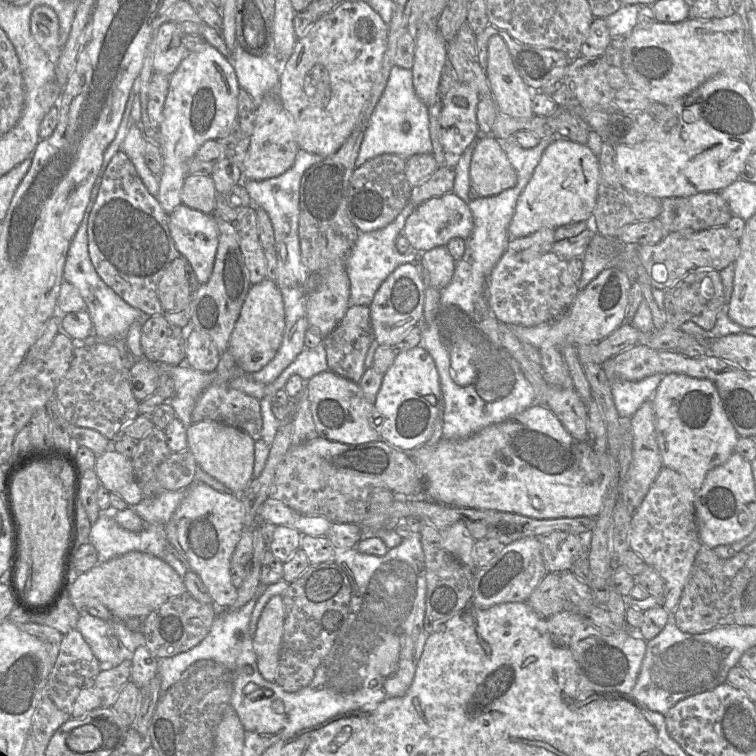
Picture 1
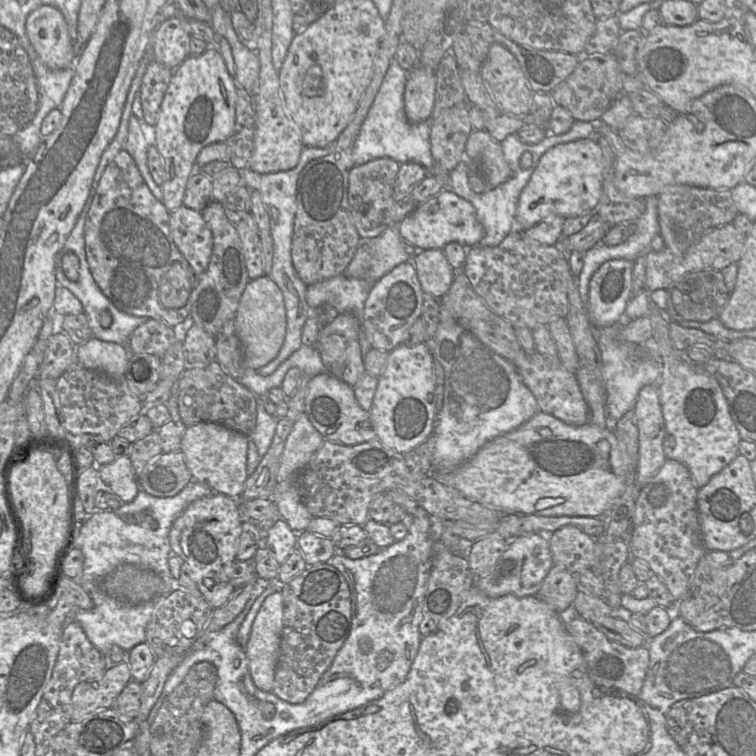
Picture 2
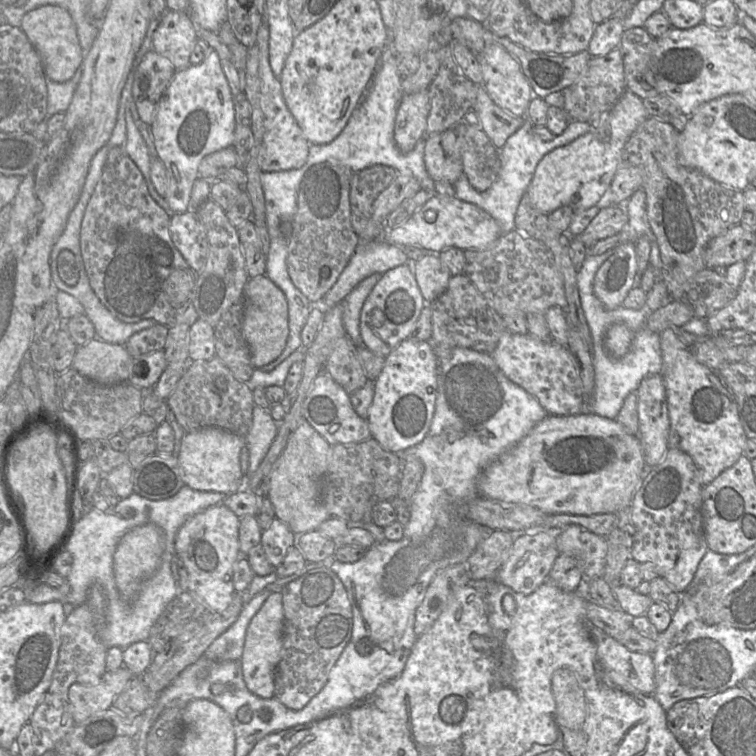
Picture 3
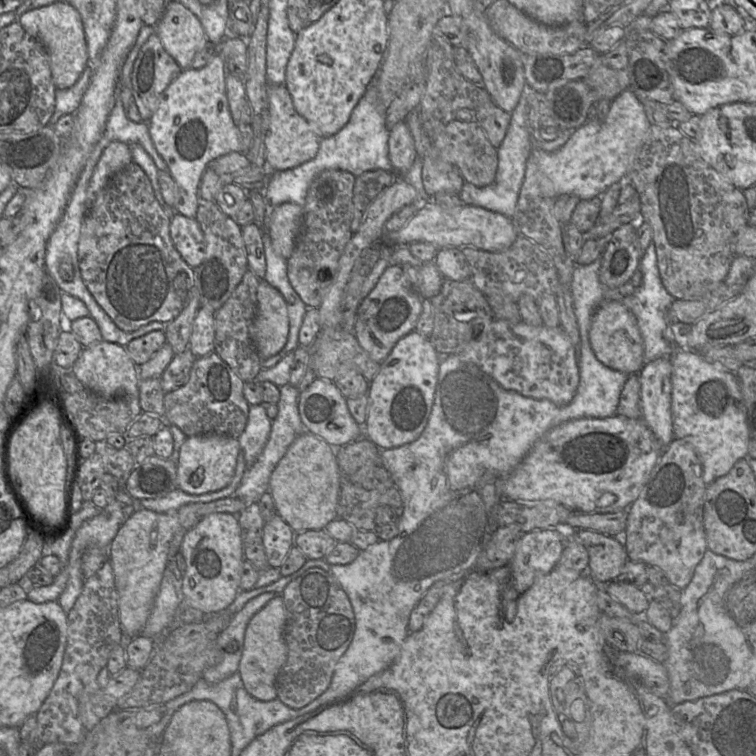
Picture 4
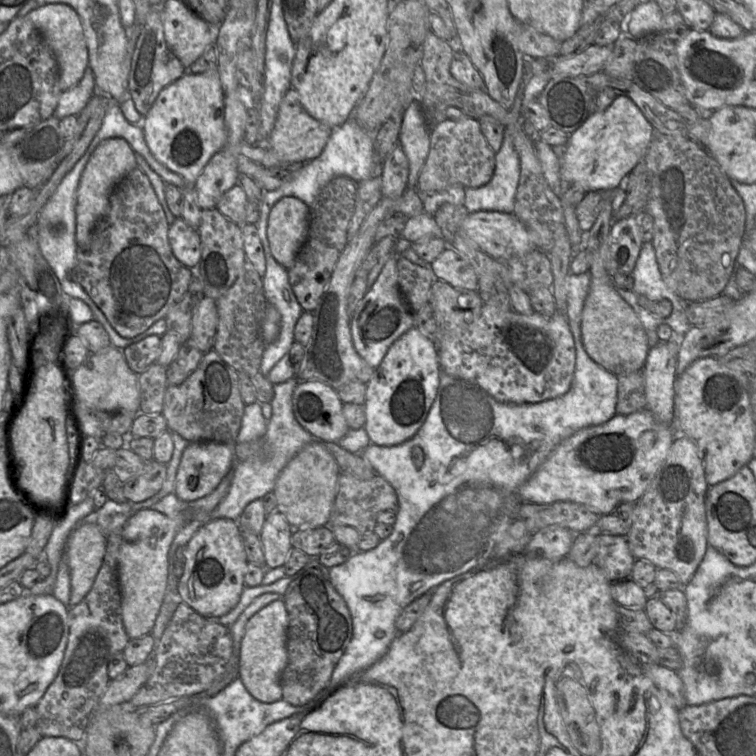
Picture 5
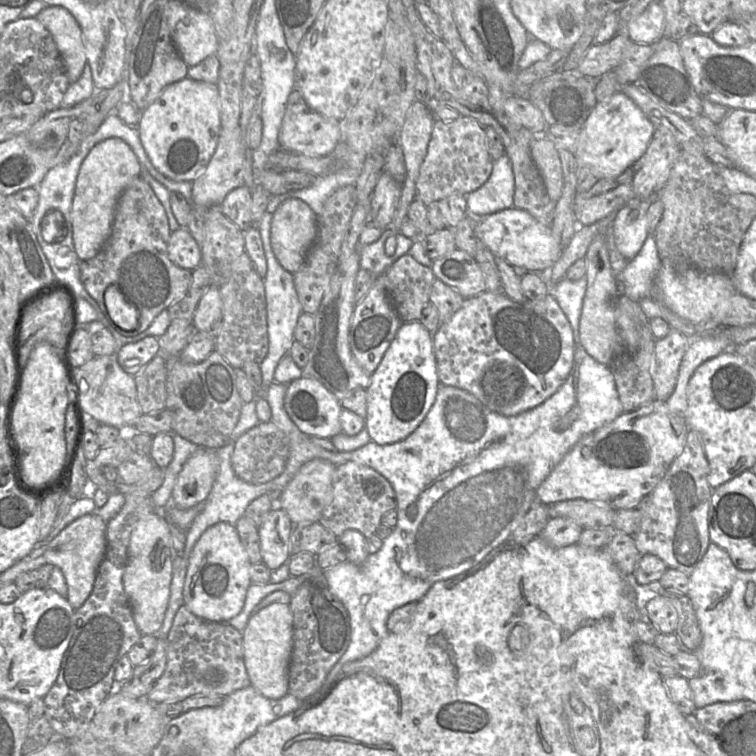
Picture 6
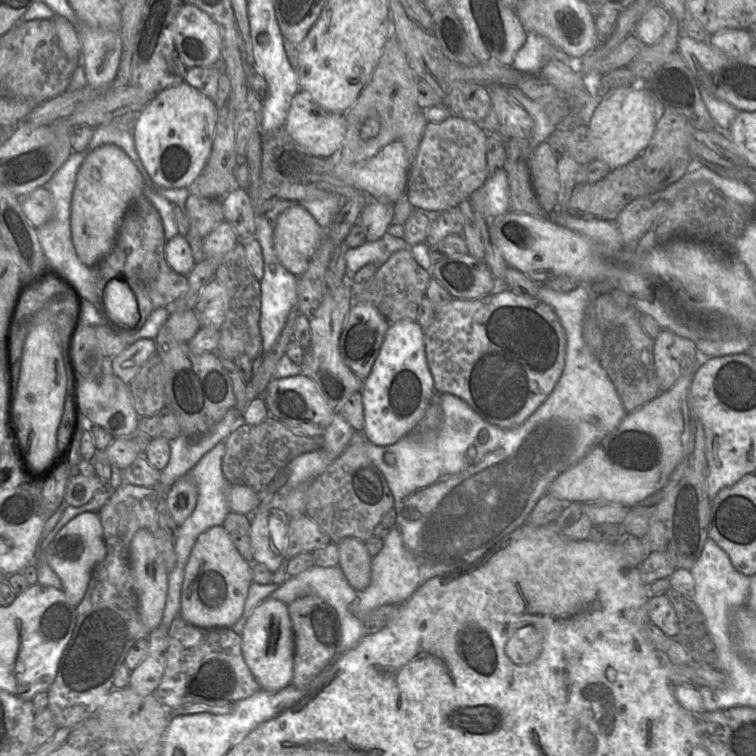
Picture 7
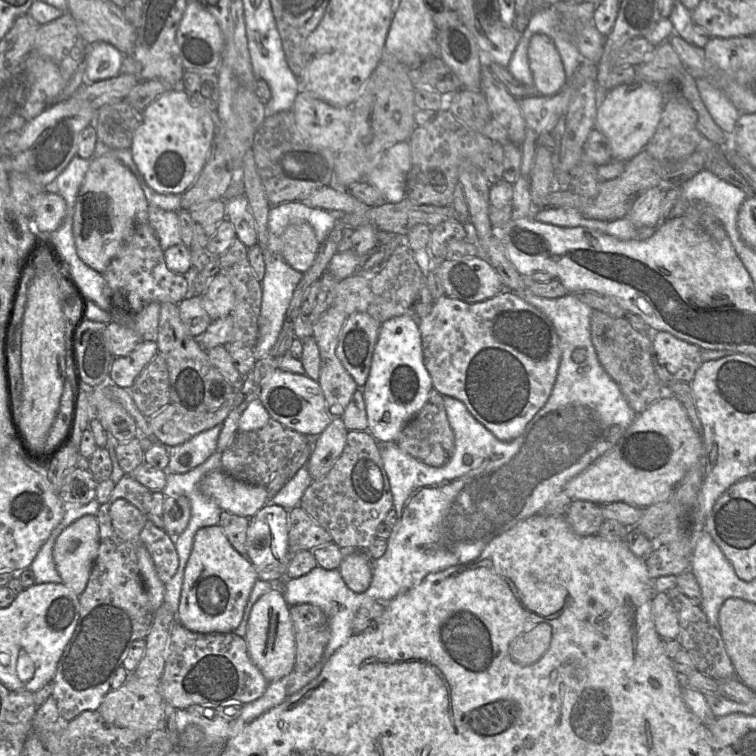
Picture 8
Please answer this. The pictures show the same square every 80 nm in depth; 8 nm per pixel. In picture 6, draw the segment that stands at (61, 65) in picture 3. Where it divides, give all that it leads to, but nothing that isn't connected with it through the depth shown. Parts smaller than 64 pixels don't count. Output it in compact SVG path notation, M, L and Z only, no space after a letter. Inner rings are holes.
M49 6L36 17L51 33L64 62L70 84L83 73L87 57L82 31L74 16L60 6Z

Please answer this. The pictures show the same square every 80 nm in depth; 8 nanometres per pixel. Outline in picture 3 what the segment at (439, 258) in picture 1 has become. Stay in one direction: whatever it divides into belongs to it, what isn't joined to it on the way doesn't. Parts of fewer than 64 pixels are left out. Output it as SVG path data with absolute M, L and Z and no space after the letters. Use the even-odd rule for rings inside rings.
M428 252L419 260L409 260L425 305L431 305L447 288L451 274L438 253Z

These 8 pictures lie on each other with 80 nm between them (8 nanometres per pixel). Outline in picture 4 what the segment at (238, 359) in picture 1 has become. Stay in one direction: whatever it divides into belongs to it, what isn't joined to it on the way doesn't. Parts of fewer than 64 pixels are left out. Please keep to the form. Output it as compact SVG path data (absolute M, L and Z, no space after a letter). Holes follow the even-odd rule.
M264 279L257 289L257 313L250 336L262 359L268 359L285 347L289 336L289 317L283 295Z

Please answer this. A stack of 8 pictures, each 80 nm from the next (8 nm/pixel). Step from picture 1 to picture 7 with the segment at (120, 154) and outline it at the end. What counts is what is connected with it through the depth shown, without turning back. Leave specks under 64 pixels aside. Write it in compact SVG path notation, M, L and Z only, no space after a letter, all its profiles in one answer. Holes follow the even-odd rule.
M141 195L126 211L111 252L95 266L89 267L93 270L96 293L102 309L103 291L110 280L123 280L131 289L137 301L140 319L130 332L138 332L154 310L167 307L188 288L188 276L175 272L165 259L166 242L158 210L146 196Z

